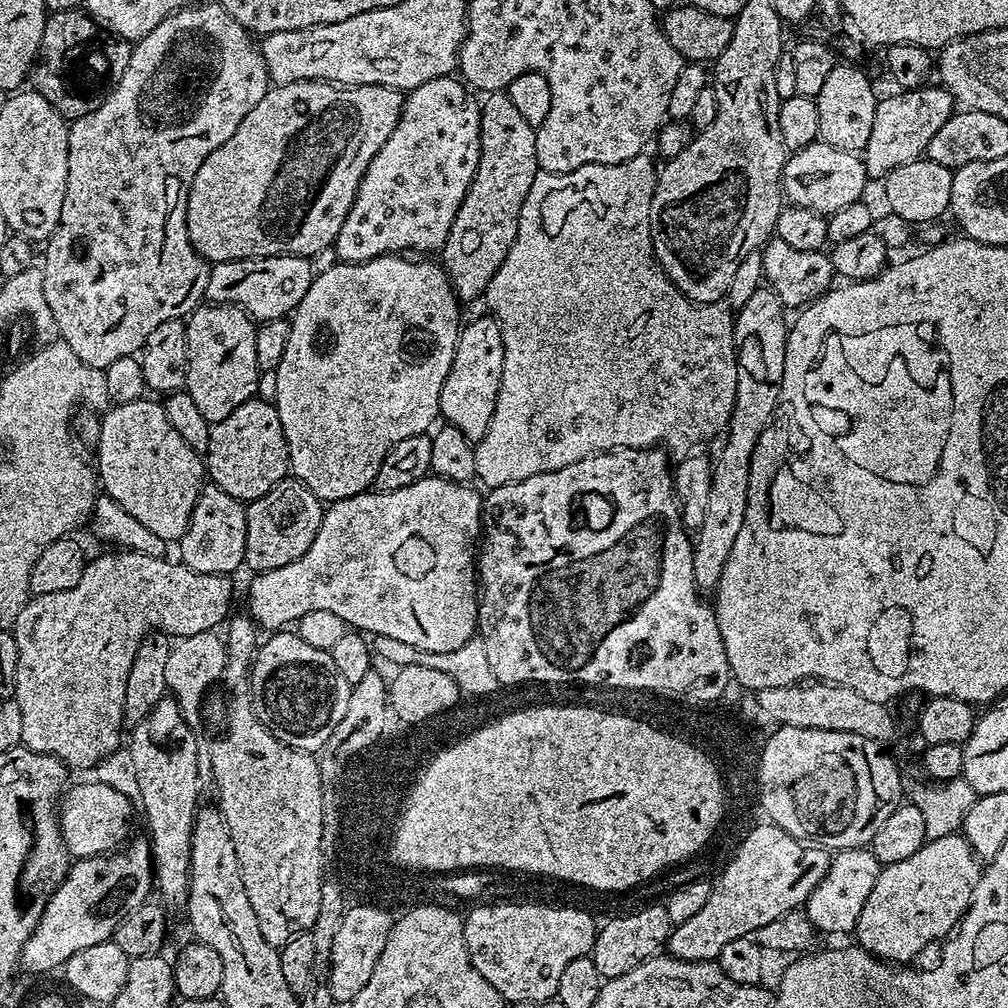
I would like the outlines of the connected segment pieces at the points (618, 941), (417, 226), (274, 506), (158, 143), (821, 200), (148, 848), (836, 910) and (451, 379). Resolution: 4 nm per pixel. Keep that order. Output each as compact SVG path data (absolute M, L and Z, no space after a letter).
M663 903L648 904L637 912L616 916L605 924L603 921L599 925L596 941L590 953L594 966L598 966L598 974L604 980L613 980L634 970L642 961L657 955L667 945L673 927L670 914Z
M452 74L430 78L430 82L422 82L422 86L411 89L405 95L404 109L400 111L398 124L394 126L394 132L390 134L390 138L386 138L386 142L378 150L378 154L374 154L374 158L370 162L368 169L364 172L364 177L356 190L356 197L350 206L350 214L346 214L346 222L342 222L342 230L338 230L338 238L334 245L334 253L336 252L335 259L337 261L345 264L357 264L375 256L386 256L389 254L432 254L435 248L436 251L443 249L446 238L450 234L450 226L458 214L458 206L462 204L462 198L466 196L466 190L474 178L474 170L478 164L478 154L480 153L480 104L475 98L477 99Z
M280 480L269 492L262 494L262 498L247 505L244 564L259 574L300 560L302 554L310 550L310 542L314 542L314 534L318 534L323 517L322 501L301 480Z
M196 2L189 3L188 7L180 8L166 16L162 22L158 22L158 26L150 30L150 34L135 41L132 44L130 62L126 62L126 70L122 78L118 78L118 82L108 93L102 106L98 106L98 110L82 118L71 121L68 130L68 173L60 221L54 234L46 241L48 249L44 252L42 269L46 305L50 306L50 311L54 314L54 322L58 322L59 339L64 340L66 346L70 346L70 350L74 350L74 354L78 354L78 358L82 358L82 362L86 362L91 368L103 370L110 366L110 362L118 362L118 358L136 356L140 347L146 342L146 334L150 334L154 326L167 320L187 317L192 309L205 299L204 291L210 265L194 250L188 237L186 230L188 191L194 182L194 174L198 166L202 166L205 158L214 150L218 150L218 146L222 146L222 142L226 142L230 134L234 134L234 130L238 130L242 118L246 118L246 114L254 110L254 106L258 106L258 102L262 102L262 98L268 92L270 87L268 67L264 62L264 55L261 54L254 40L252 44L251 39L253 40L253 37L248 29L234 22L234 18L226 14L226 10L219 2L200 5L196 5Z
M823 142L795 149L784 162L782 192L787 203L821 212L826 217L842 210L842 206L850 206L850 202L861 199L868 183L870 177L857 153L834 150L834 146Z
M144 838L134 840L125 843L122 850L113 850L103 856L86 856L77 859L69 867L67 876L47 900L35 930L30 933L24 949L20 952L19 963L22 968L28 972L48 972L51 968L59 969L70 957L78 954L78 950L86 950L86 946L98 946L98 942L113 939L116 935L116 927L120 925L124 915L134 911L139 904L145 903L151 897L148 895L153 895L152 845Z
M867 847L845 848L832 856L830 866L826 870L826 878L818 882L806 905L808 917L817 933L851 933L855 929L858 914L862 914L862 906L866 906L866 898L870 898L870 890L874 890L874 882L878 882L881 867Z
M483 315L461 327L454 362L450 362L450 374L446 374L440 391L440 416L473 442L482 439L490 426L490 418L494 418L504 361L500 324L491 315Z

